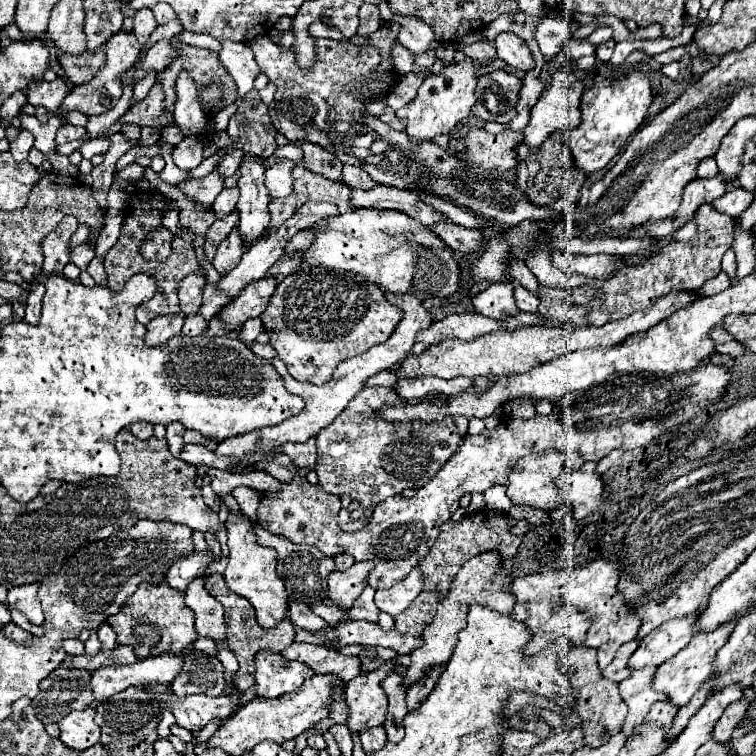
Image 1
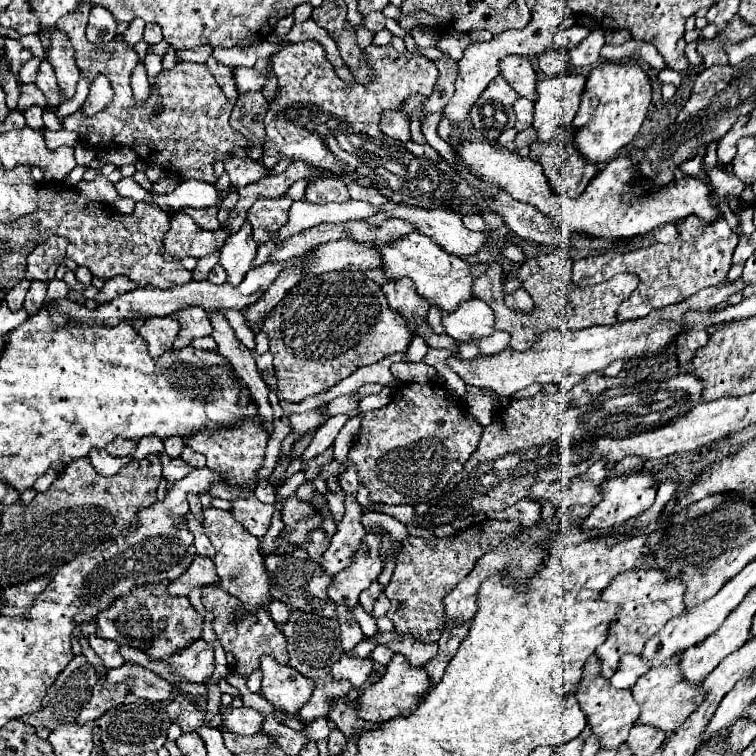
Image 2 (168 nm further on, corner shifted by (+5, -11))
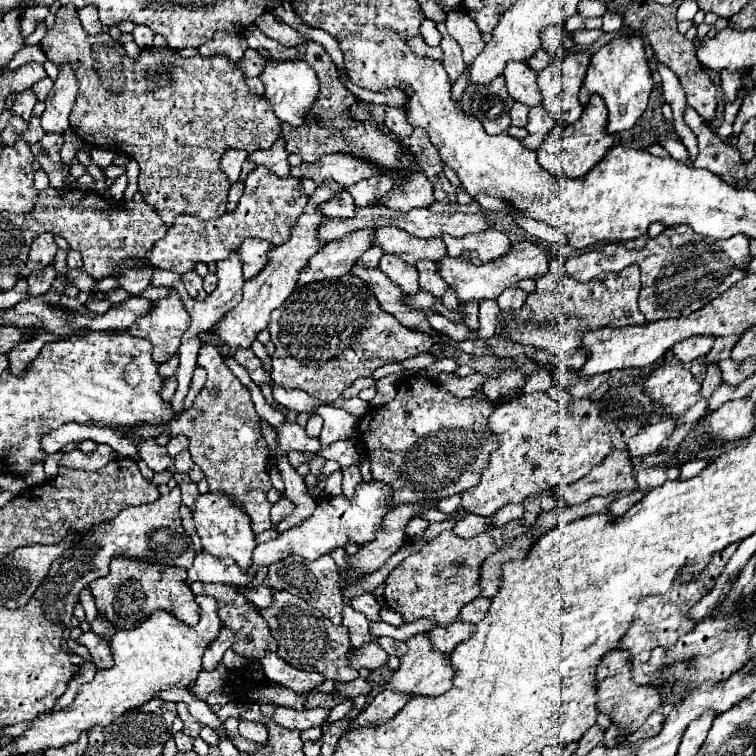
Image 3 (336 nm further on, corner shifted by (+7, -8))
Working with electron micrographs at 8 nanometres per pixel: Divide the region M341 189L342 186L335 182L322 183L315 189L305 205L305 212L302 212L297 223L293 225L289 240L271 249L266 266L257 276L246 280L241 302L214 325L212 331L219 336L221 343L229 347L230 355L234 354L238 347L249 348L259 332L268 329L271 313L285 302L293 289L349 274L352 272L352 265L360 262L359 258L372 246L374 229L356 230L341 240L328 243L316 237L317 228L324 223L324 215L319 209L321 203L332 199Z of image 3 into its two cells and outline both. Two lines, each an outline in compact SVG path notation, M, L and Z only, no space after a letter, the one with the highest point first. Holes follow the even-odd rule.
M335 182L322 183L315 189L314 194L309 197L305 212L298 217L297 223L293 225L289 240L280 246L272 248L269 252L269 260L257 276L246 280L242 290L242 299L235 308L229 310L219 323L214 325L214 331L219 337L220 342L229 347L230 355L236 352L238 347L249 348L251 343L259 335L259 332L268 329L271 313L285 302L293 289L296 288L300 271L308 264L310 258L324 246L324 241L316 237L317 228L324 223L324 215L320 212L321 203L330 200L340 192L342 186Z
M362 229L341 240L324 243L301 269L296 287L349 274L352 265L360 262L359 258L372 246L373 237L374 229Z

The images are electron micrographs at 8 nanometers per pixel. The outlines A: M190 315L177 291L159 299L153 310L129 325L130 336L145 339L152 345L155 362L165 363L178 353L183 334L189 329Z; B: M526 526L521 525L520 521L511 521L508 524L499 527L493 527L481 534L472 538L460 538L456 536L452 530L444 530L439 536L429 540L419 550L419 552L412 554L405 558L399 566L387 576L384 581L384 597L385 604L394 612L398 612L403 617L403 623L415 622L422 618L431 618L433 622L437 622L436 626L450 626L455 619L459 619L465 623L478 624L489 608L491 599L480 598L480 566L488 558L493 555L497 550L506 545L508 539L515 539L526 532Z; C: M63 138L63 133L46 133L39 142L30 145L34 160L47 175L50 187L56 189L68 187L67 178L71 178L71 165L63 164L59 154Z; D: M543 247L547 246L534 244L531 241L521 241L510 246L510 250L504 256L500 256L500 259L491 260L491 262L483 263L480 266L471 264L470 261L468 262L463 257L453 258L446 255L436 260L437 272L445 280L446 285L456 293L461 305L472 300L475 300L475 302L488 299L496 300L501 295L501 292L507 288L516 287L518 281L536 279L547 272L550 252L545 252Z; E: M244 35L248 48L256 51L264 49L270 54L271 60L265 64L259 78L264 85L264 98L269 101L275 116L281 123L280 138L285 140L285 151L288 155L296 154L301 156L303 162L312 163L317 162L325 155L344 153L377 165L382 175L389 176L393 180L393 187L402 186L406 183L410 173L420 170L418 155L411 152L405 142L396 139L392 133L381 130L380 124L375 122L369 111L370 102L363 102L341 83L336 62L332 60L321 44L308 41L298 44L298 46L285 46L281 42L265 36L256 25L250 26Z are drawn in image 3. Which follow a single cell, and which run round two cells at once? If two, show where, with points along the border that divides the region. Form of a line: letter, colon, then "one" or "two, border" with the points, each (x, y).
A: one
B: two, border (478, 597), (469, 601), (458, 612), (457, 618)
C: one
D: one
E: two, border (271, 60), (303, 59), (315, 72), (318, 84), (316, 98), (299, 125), (280, 121)

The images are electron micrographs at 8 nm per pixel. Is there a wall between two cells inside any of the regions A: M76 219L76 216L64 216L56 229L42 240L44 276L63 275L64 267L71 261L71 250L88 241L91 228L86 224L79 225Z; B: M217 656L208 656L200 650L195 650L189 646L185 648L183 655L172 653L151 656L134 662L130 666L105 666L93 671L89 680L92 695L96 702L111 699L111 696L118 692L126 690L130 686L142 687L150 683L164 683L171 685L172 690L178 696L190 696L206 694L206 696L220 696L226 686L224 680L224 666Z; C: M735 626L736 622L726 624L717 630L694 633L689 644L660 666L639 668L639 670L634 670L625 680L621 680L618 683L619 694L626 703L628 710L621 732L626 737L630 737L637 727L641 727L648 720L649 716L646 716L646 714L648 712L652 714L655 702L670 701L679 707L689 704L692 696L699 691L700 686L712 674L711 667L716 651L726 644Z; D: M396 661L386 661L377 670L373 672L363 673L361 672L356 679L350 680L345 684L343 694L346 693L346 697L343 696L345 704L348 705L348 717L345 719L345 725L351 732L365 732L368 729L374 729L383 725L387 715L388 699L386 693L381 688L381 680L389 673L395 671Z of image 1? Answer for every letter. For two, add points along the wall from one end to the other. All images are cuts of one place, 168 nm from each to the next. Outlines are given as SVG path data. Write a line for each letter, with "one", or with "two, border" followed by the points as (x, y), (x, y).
A: two, border (78, 224), (69, 239), (70, 251)
B: two, border (183, 655), (181, 668), (170, 682), (171, 684)
C: two, border (657, 667), (652, 676), (650, 686), (654, 690), (664, 693), (668, 700)
D: one

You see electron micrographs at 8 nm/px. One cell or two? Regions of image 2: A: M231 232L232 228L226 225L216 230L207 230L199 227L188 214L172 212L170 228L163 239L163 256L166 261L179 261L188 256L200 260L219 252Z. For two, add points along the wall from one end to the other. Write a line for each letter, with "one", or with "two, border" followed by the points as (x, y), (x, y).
A: one

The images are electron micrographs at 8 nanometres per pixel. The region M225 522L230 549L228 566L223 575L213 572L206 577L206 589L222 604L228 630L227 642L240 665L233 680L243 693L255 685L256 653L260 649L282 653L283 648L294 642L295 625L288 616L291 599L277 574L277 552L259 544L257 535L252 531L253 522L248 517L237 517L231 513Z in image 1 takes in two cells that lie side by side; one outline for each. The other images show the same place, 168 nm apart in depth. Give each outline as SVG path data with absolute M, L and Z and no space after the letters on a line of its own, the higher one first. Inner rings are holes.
M231 513L225 522L230 554L228 566L223 572L224 583L230 591L244 596L252 604L259 626L263 629L274 628L282 620L289 619L288 605L291 601L284 582L277 574L277 552L269 546L259 544L257 535L252 531L253 522L248 517L237 517Z
M213 572L206 577L206 589L209 595L216 597L216 600L222 604L226 630L228 630L227 642L229 643L231 651L236 655L235 657L238 659L238 664L240 665L233 680L236 686L240 688L241 693L243 693L252 687L252 685L255 685L254 657L256 657L256 653L260 649L269 649L274 653L282 653L283 648L286 648L294 642L293 633L295 633L295 625L287 619L282 620L280 625L274 628L263 629L257 623L252 604L244 596L239 596L230 591L226 587L226 583L224 583L223 575L219 572Z

